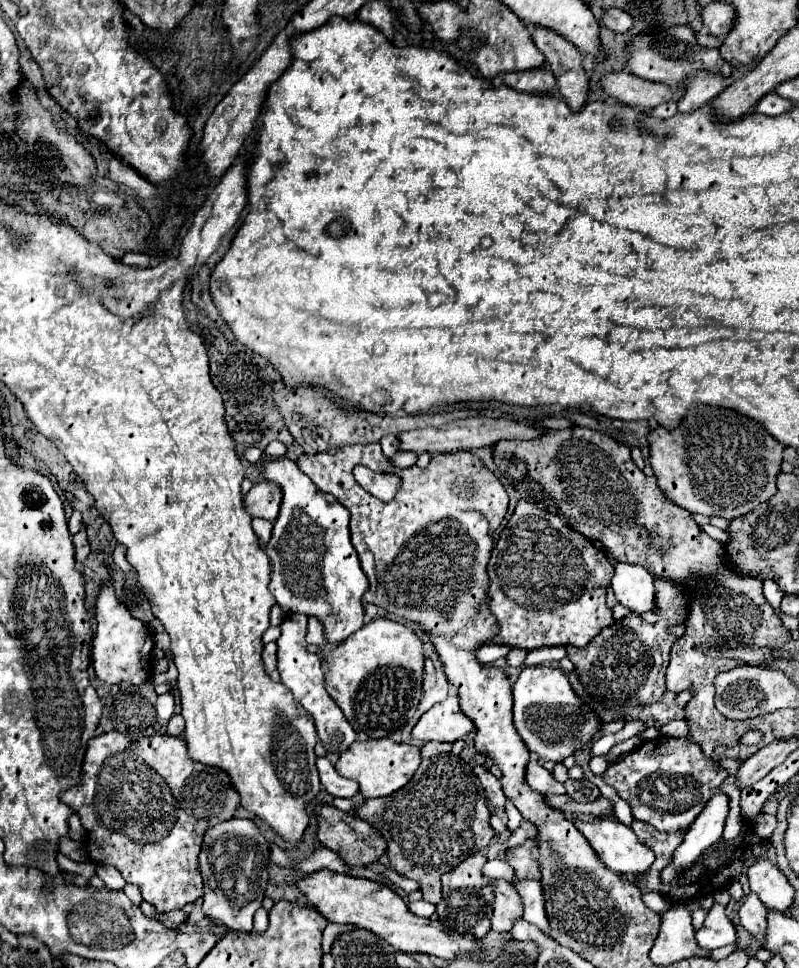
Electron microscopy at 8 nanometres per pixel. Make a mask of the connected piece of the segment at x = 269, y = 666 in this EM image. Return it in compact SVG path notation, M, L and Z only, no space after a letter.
M266 644L264 648L264 666L268 672L276 670L276 644Z

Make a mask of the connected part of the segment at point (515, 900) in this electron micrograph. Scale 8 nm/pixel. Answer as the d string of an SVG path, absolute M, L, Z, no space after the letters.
M496 880L494 886L496 902L494 902L494 914L492 914L492 928L496 932L510 932L514 922L522 918L524 904L516 888L504 880Z

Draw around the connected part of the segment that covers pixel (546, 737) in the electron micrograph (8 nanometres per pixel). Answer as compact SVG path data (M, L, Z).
M528 666L514 682L514 724L526 748L530 752L536 752L542 760L552 762L562 762L576 750L584 748L602 728L600 718L580 700L580 696L570 686L566 674L560 668L548 666Z

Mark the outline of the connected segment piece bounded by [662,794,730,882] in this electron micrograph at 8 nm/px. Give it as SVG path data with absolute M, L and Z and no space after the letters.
M714 794L708 800L708 804L700 812L700 816L688 828L684 842L676 850L672 866L668 866L662 872L664 882L672 882L672 878L680 870L680 866L684 868L684 866L692 864L702 854L702 850L710 848L714 842L718 842L722 838L722 830L724 830L728 810L730 810L730 806L728 806L726 794Z

